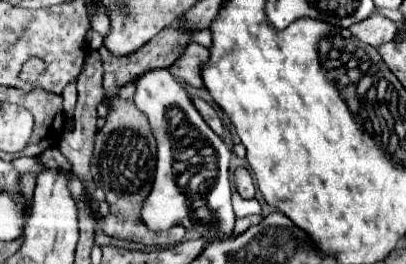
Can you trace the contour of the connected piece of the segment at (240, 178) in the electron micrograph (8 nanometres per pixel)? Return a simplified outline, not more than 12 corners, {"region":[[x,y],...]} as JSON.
{"region":[[246,167],[234,171],[236,191],[244,199],[256,193],[252,175]]}

